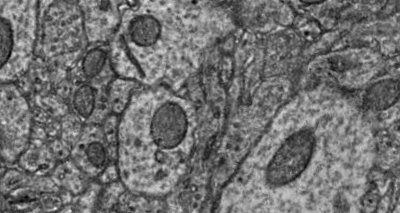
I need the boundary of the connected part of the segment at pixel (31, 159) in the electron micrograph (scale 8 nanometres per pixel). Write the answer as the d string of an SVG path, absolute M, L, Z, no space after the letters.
M38 139L30 140L16 162L23 170L38 175L50 174L57 164L48 142Z

